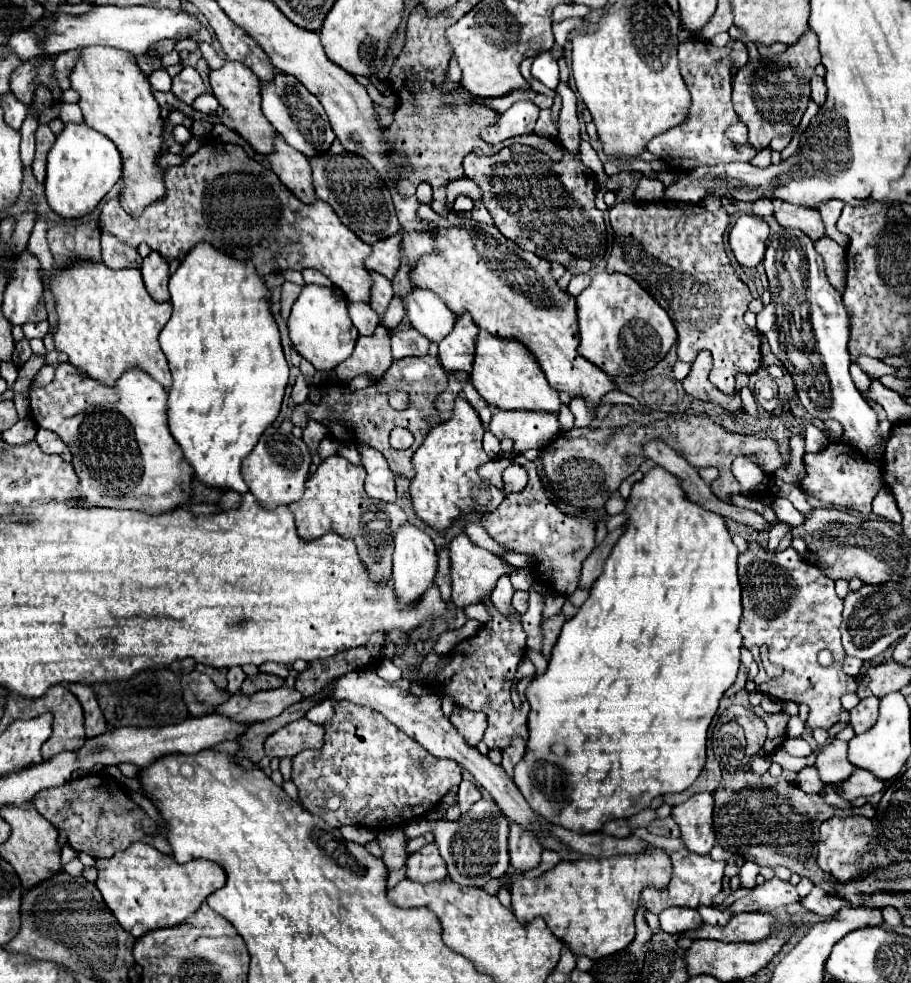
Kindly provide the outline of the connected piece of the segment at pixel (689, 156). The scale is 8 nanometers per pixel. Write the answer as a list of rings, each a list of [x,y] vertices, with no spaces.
[[[702,41],[680,43],[678,47],[680,73],[692,95],[688,121],[680,125],[680,129],[670,129],[668,133],[662,133],[648,143],[648,151],[654,153],[658,159],[666,161],[670,167],[678,171],[688,171],[688,169],[694,169],[694,165],[718,165],[718,163],[732,163],[732,161],[748,163],[754,159],[756,149],[750,143],[740,147],[728,141],[728,137],[724,137],[724,129],[728,129],[732,121],[738,121],[738,115],[732,107],[732,97],[730,97],[732,95],[730,59],[734,59],[734,63],[742,67],[748,61],[746,45],[736,41],[734,51],[728,51],[726,47],[720,49]]]

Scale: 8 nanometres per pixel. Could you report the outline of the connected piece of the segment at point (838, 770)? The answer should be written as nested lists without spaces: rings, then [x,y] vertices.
[[[834,739],[820,749],[814,761],[820,781],[824,781],[826,785],[836,785],[854,771],[854,765],[846,759],[846,753],[848,753],[848,743],[840,739]]]

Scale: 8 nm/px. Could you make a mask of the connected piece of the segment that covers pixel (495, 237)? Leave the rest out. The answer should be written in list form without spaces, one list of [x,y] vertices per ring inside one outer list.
[[[470,221],[470,227],[466,223],[464,227],[438,229],[436,247],[438,249],[432,255],[424,255],[416,269],[412,269],[410,273],[410,279],[418,287],[434,291],[456,315],[470,313],[480,329],[486,329],[488,333],[506,341],[520,341],[536,357],[536,363],[556,391],[564,391],[570,397],[582,397],[590,409],[598,409],[602,405],[602,397],[616,389],[616,383],[610,375],[596,369],[596,365],[578,355],[576,349],[580,343],[580,335],[576,297],[556,285],[556,279],[550,273],[548,259],[538,257],[536,253],[522,251],[516,243],[508,241],[494,225],[482,225],[474,221]]]

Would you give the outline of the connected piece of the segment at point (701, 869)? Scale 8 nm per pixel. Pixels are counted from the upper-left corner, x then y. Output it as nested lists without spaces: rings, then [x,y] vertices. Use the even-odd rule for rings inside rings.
[[[650,835],[646,839],[650,845],[660,847],[668,853],[670,861],[672,861],[672,879],[670,885],[664,891],[656,891],[656,889],[644,889],[642,891],[642,905],[650,911],[660,915],[662,909],[668,907],[700,907],[700,905],[712,905],[714,895],[720,893],[722,889],[722,875],[724,875],[724,861],[714,861],[710,855],[698,855],[698,853],[690,853],[684,849],[684,843],[680,839],[664,839],[658,835]]]

